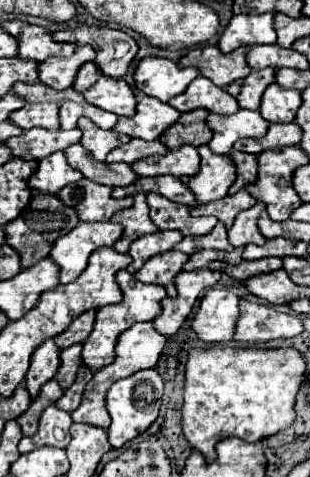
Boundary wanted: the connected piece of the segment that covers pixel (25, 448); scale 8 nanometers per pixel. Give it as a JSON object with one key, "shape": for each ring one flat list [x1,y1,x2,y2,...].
{"shape":[[50,404,40,416,38,432,34,436,22,436,18,450,24,454,24,452,30,452,32,448,38,448,38,446,66,448,70,442,70,432,68,432,70,424,72,424,70,414,56,408,54,404]]}

